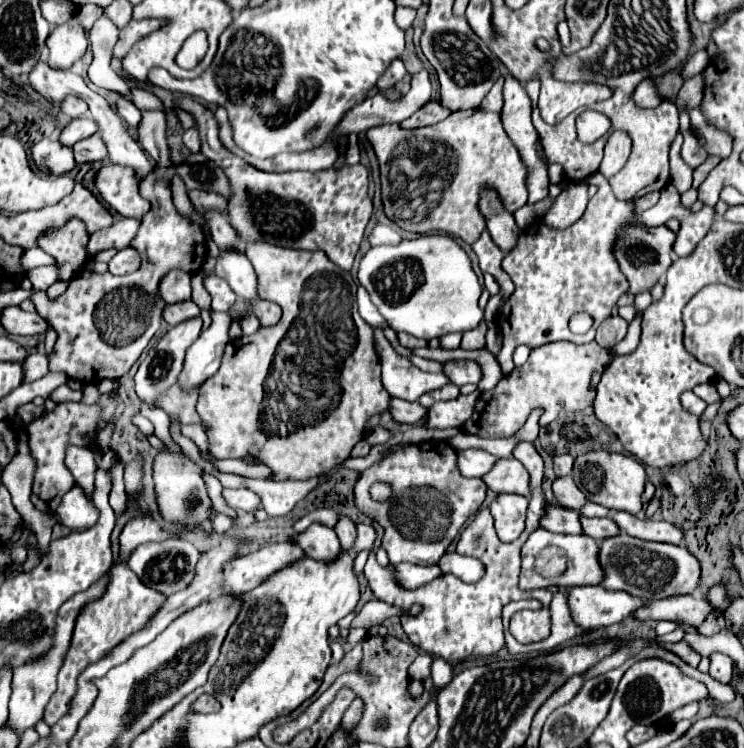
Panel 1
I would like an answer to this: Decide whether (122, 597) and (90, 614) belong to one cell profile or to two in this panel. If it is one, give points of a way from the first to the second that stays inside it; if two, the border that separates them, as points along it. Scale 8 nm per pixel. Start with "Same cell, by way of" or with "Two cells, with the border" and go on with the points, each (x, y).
Same cell, by way of (105, 603)

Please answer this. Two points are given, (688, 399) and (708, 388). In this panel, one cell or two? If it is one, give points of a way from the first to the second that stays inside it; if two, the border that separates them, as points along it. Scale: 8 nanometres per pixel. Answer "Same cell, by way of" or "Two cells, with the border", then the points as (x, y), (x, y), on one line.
Two cells, with the border (693, 391), (694, 394), (696, 394), (696, 396), (699, 396), (702, 400), (704, 400), (704, 402), (706, 402), (706, 404), (709, 404)

